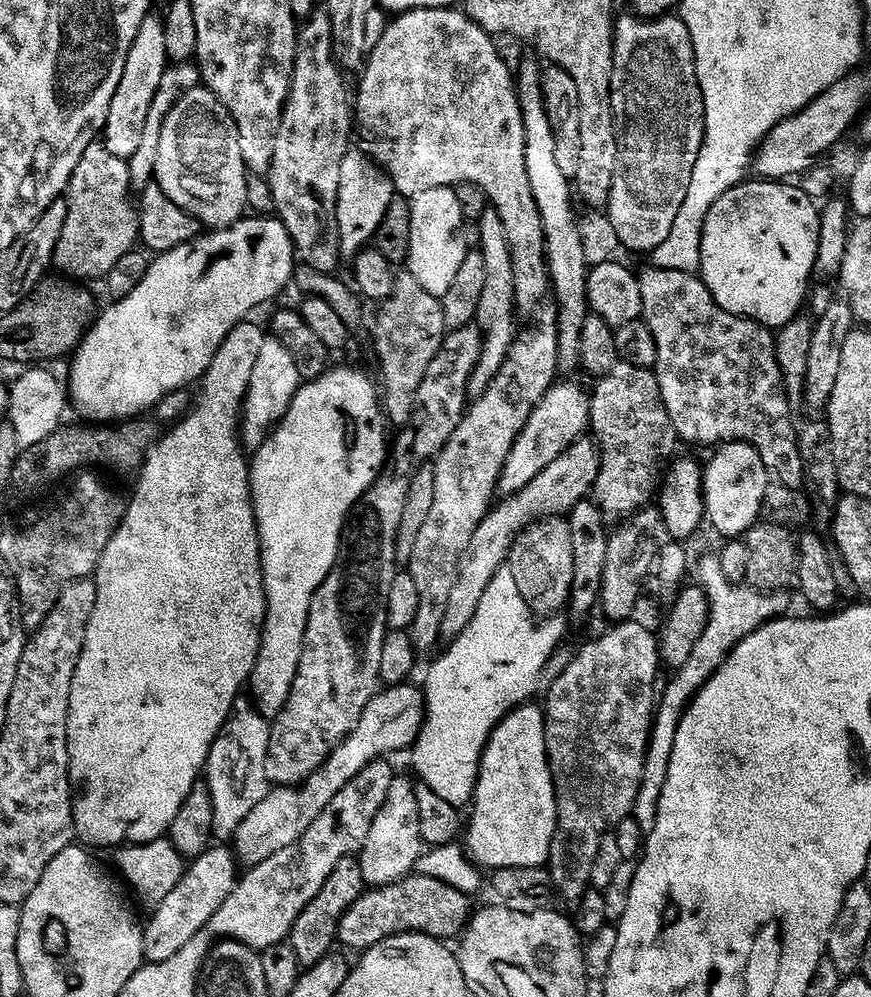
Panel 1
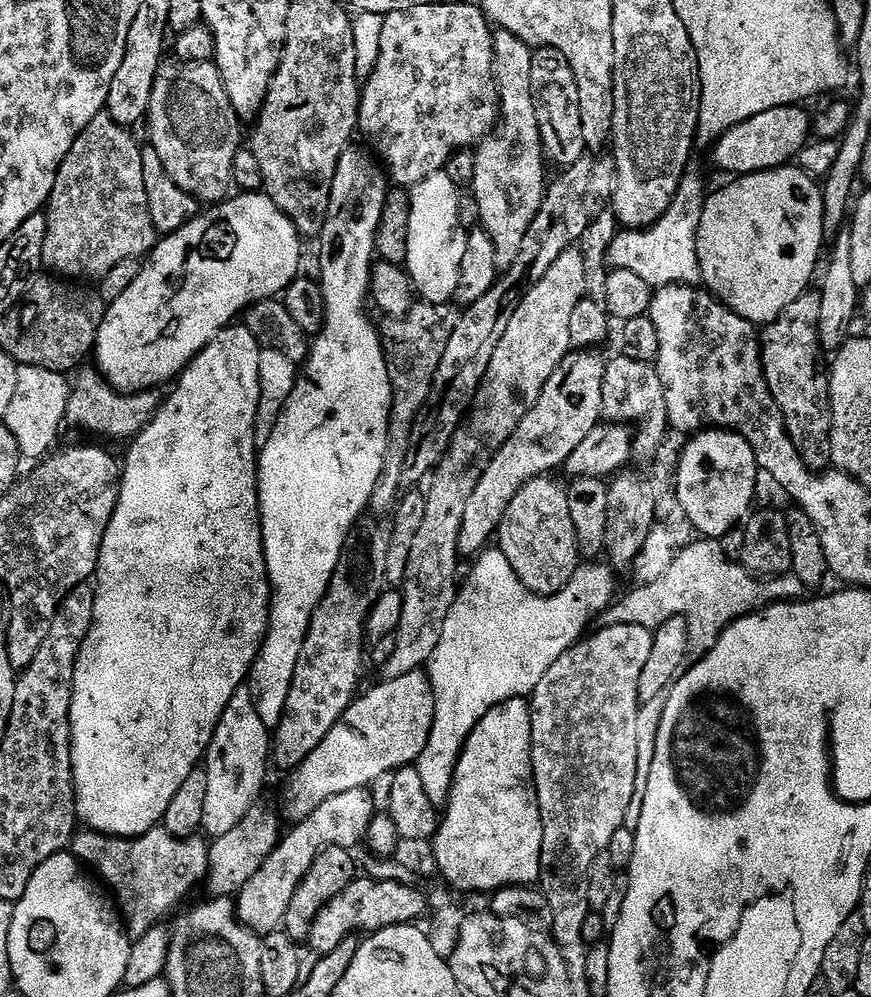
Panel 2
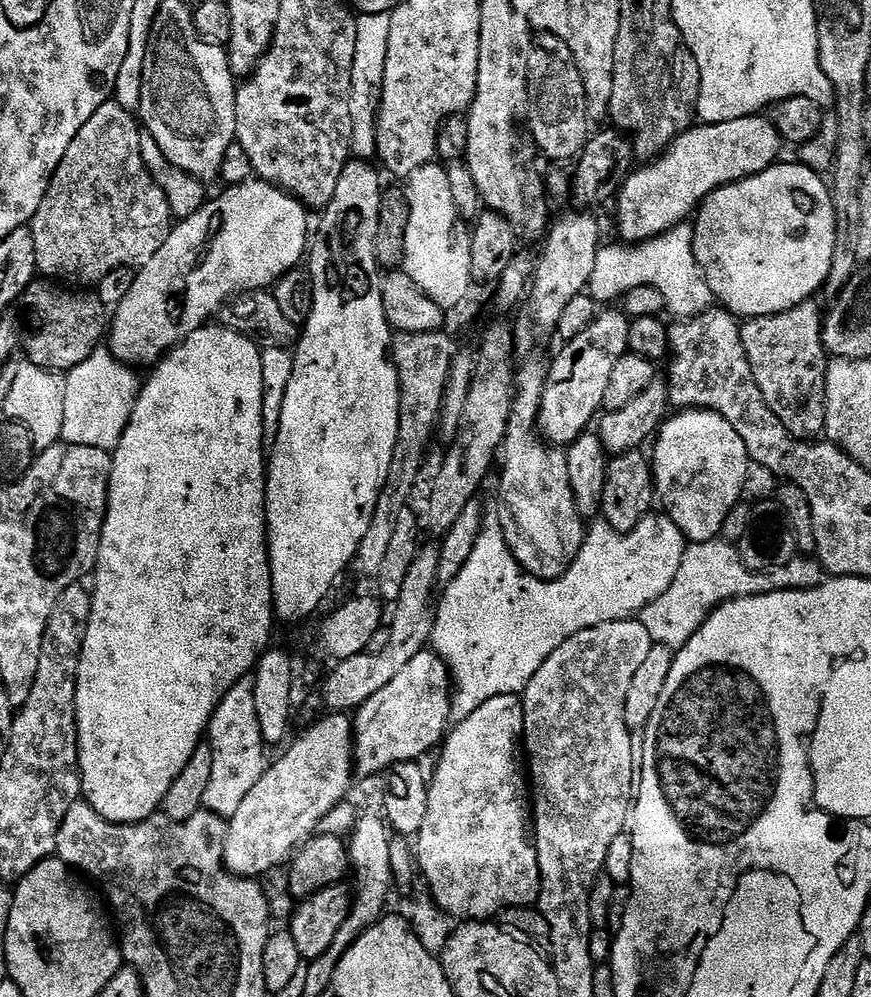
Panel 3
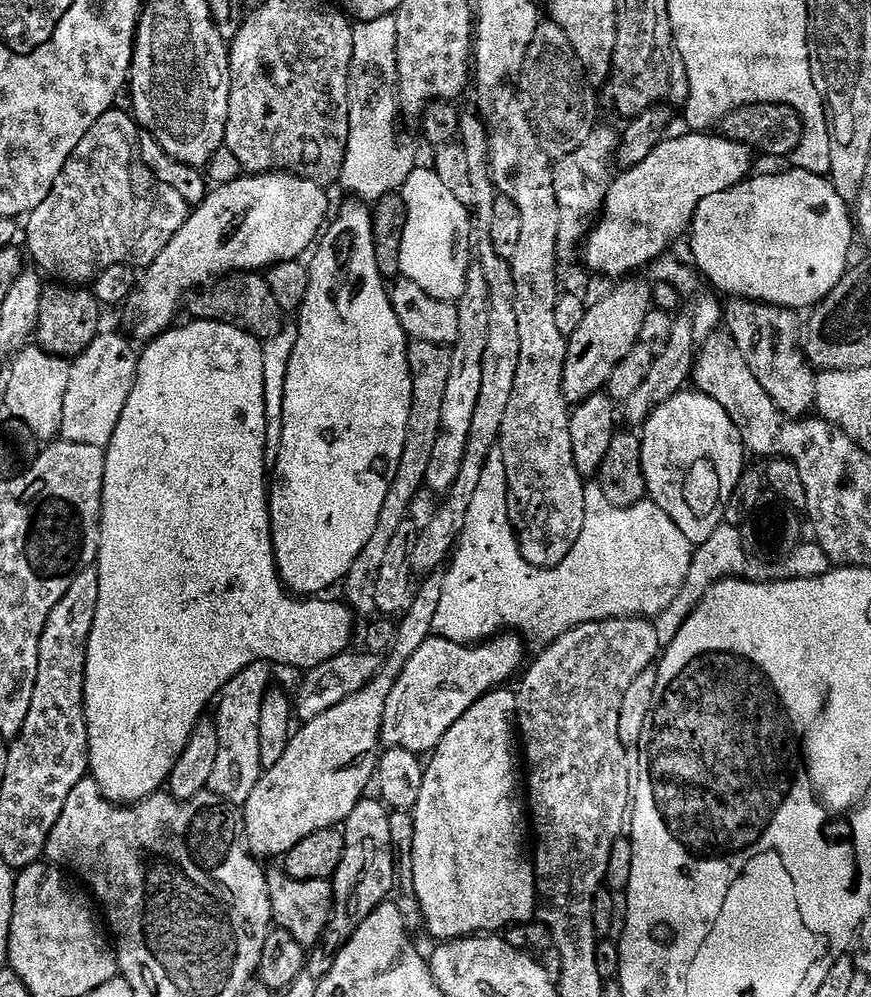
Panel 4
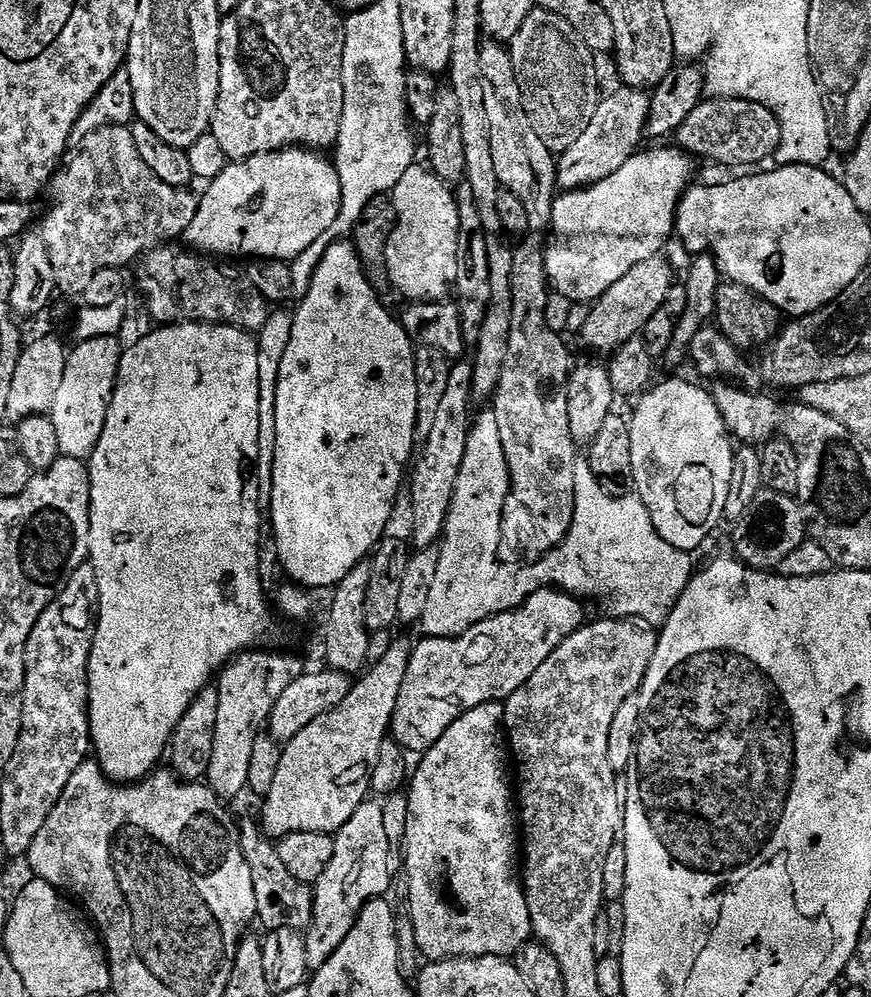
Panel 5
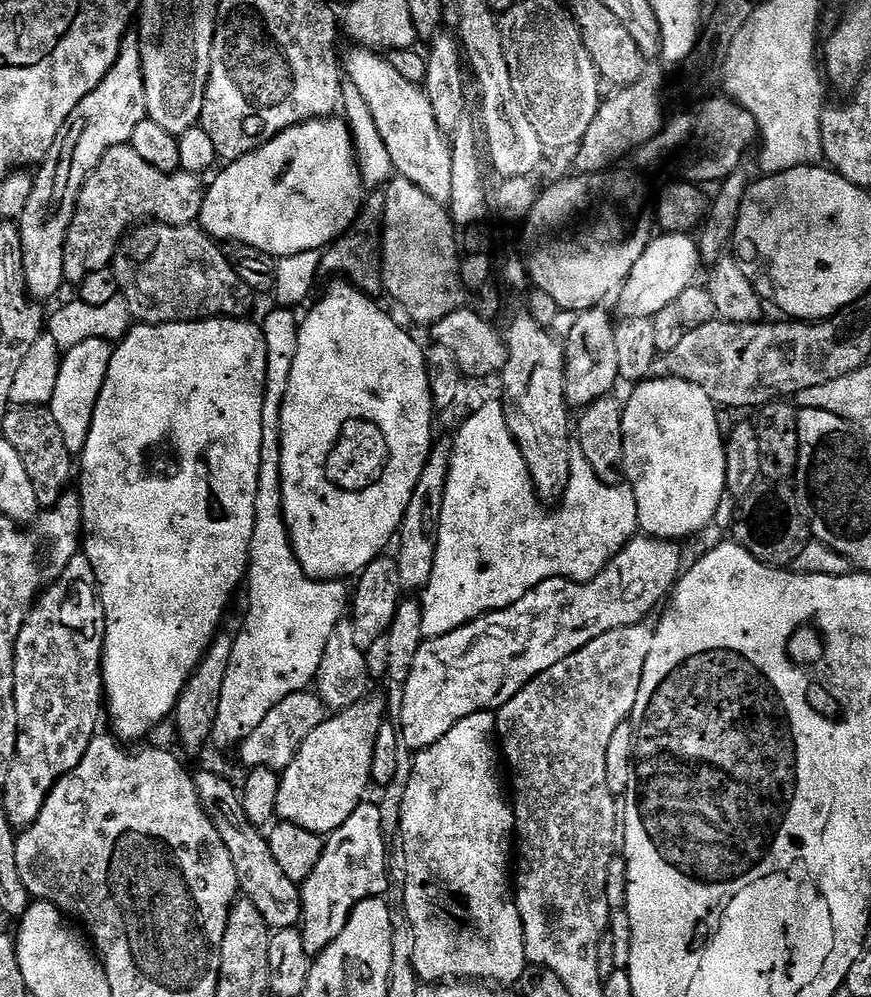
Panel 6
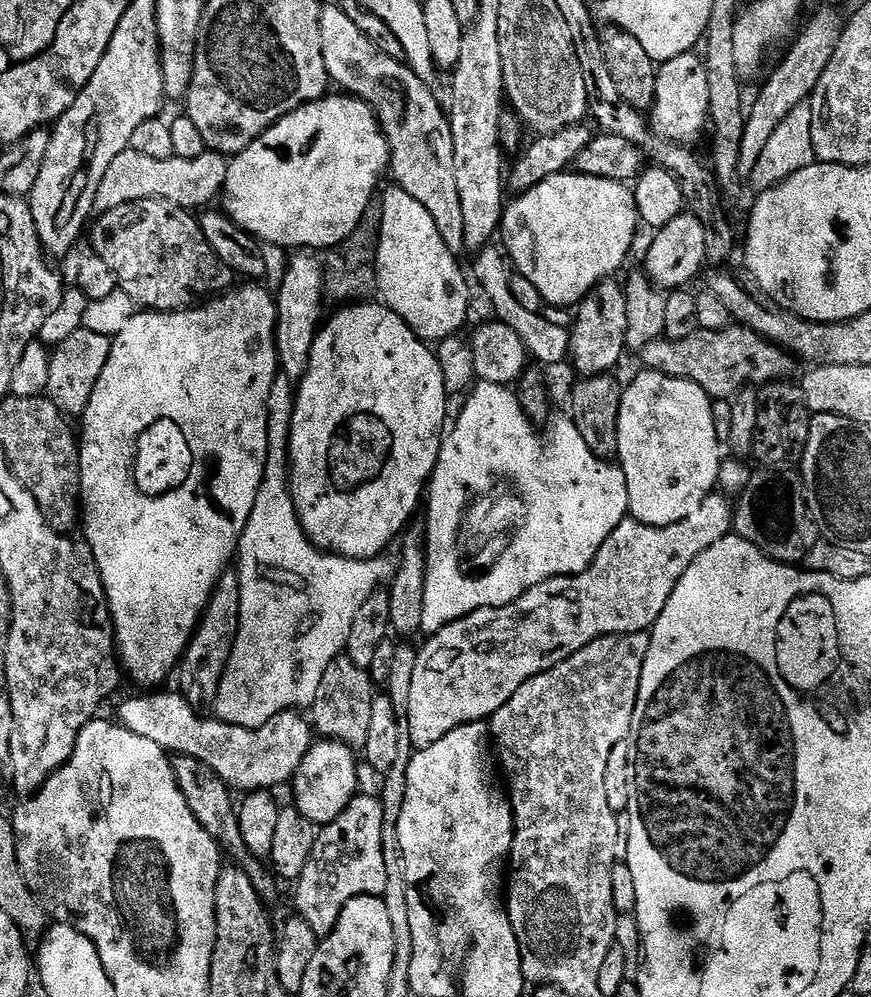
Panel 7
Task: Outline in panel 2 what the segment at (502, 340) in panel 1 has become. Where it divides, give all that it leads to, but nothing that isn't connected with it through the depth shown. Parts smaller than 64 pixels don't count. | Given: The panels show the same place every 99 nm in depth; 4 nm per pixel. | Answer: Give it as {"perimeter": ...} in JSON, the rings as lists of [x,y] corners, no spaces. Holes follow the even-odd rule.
{"perimeter":[[[497,31],[492,38],[500,118],[495,132],[475,149],[476,165],[470,192],[480,211],[480,224],[490,234],[501,269],[509,269],[522,252],[522,242],[543,204],[546,191],[546,153],[530,90],[533,49],[514,34]]]}

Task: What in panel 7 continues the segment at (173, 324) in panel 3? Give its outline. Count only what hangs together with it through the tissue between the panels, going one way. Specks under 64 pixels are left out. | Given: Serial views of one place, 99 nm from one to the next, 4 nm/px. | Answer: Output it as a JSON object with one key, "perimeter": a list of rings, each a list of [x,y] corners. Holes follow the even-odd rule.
{"perimeter":[[[351,94],[332,95],[325,95],[323,100],[316,100],[313,104],[303,104],[298,110],[294,110],[288,116],[283,116],[276,124],[267,128],[254,143],[246,146],[246,150],[235,153],[231,157],[222,193],[222,201],[224,200],[224,205],[222,205],[223,211],[239,228],[243,228],[244,231],[249,232],[251,236],[255,236],[257,240],[265,245],[285,250],[291,250],[291,248],[296,248],[292,250],[316,250],[312,248],[327,250],[333,248],[335,244],[341,244],[356,229],[362,214],[366,210],[366,206],[377,195],[376,183],[379,182],[380,175],[383,172],[385,175],[386,169],[390,164],[388,158],[388,139],[384,136],[384,131],[376,120],[375,112],[372,111],[372,107],[365,100]]]}

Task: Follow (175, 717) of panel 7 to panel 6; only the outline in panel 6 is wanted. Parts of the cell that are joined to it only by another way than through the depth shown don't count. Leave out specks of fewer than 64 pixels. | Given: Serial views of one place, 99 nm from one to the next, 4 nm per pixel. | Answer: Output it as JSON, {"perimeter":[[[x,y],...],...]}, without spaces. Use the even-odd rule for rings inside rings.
{"perimeter":[[[315,691],[295,692],[282,698],[282,702],[278,702],[278,706],[274,706],[274,710],[270,710],[270,714],[262,718],[262,722],[258,722],[258,730],[254,730],[254,734],[247,736],[238,745],[240,760],[245,764],[245,769],[288,768],[296,749],[302,746],[302,742],[306,742],[306,738],[310,738],[313,730],[318,730],[324,719],[326,719],[326,709]]]}

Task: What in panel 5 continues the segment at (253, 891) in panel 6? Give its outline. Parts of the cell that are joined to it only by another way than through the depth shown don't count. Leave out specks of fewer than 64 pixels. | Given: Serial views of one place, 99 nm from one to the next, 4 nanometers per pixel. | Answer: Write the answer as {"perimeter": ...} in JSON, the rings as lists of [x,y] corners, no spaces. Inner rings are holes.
{"perimeter":[[[240,820],[240,845],[250,866],[250,879],[254,881],[254,902],[256,903],[256,920],[265,924],[265,929],[294,928],[307,930],[312,926],[313,885],[298,882],[286,870],[282,858],[278,858],[276,844],[271,839],[262,838],[262,828],[252,820]]]}

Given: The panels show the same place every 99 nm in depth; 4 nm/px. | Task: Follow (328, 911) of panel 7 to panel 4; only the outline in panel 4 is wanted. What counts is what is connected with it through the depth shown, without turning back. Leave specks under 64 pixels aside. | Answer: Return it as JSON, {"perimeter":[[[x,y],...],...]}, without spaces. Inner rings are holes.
{"perimeter":[[[361,799],[360,804],[354,806],[354,810],[342,825],[344,853],[340,865],[336,868],[336,874],[330,881],[332,914],[320,940],[306,956],[306,971],[316,981],[320,981],[330,970],[341,948],[356,933],[360,923],[379,904],[385,903],[391,897],[388,895],[391,894],[392,883],[396,880],[396,868],[392,865],[391,852],[394,829],[389,809],[379,799],[368,799]]]}

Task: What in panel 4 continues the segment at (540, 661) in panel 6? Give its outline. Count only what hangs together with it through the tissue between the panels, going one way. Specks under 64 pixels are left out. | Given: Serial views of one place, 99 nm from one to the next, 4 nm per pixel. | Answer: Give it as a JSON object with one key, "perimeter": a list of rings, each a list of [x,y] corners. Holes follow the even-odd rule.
{"perimeter":[[[500,634],[491,642],[475,646],[429,638],[406,662],[402,674],[396,679],[394,690],[390,690],[390,696],[386,698],[383,739],[388,739],[389,745],[402,750],[431,753],[446,730],[450,730],[450,726],[454,726],[454,722],[458,722],[458,718],[462,718],[474,702],[487,696],[497,686],[507,685],[504,683],[516,671],[521,671],[525,663],[523,646],[521,639],[512,634]]]}

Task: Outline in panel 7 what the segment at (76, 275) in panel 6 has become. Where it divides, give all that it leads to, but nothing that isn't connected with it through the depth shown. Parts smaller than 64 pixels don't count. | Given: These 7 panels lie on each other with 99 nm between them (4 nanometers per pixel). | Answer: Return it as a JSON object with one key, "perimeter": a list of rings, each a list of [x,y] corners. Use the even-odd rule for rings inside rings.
{"perimeter":[[[128,147],[122,154],[118,154],[118,158],[114,158],[114,162],[110,162],[110,170],[102,174],[102,182],[96,195],[96,208],[101,213],[106,213],[112,208],[139,200],[165,200],[180,208],[200,210],[211,205],[208,203],[223,193],[228,165],[229,161],[221,153],[211,150],[204,151],[193,160],[176,155],[168,160],[159,160],[146,158]]]}

